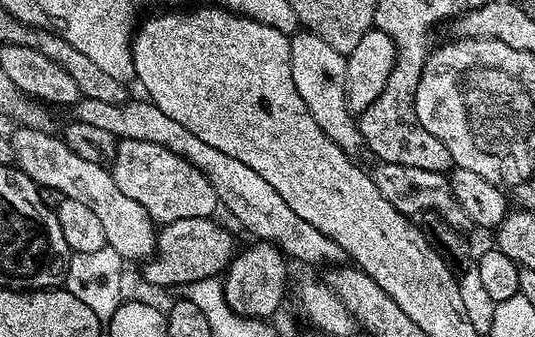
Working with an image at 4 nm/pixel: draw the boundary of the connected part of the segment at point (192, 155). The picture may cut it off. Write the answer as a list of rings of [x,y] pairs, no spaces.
[[[82,98],[73,105],[72,116],[80,122],[88,122],[88,126],[108,130],[108,134],[117,136],[119,140],[156,142],[156,146],[164,146],[172,150],[172,154],[187,160],[193,168],[204,174],[204,178],[208,178],[208,182],[212,182],[218,195],[219,205],[223,209],[227,208],[238,219],[240,227],[247,228],[254,235],[251,237],[276,245],[291,261],[338,266],[347,259],[345,250],[336,246],[332,238],[320,234],[316,226],[304,222],[300,214],[295,214],[292,206],[288,206],[288,202],[284,202],[284,198],[280,198],[280,194],[276,194],[276,190],[272,190],[272,186],[268,186],[268,182],[264,182],[264,178],[260,178],[256,170],[251,170],[248,166],[244,166],[244,162],[239,162],[229,154],[216,150],[216,146],[208,146],[208,142],[200,142],[200,138],[196,138],[192,130],[187,130],[185,126],[180,126],[180,122],[168,118],[168,114],[164,114],[164,110],[151,104],[149,99],[141,99],[127,98],[123,104],[113,104]]]

